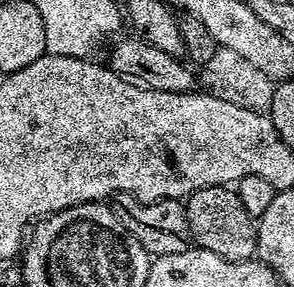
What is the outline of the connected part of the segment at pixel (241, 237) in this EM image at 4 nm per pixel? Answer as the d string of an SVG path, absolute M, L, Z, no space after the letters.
M229 186L196 189L186 196L184 206L186 209L186 230L193 246L203 247L204 250L216 253L228 261L244 261L245 259L255 258L258 250L256 223L255 220L250 218L248 209L244 209L244 205L240 205L237 190L231 189Z

